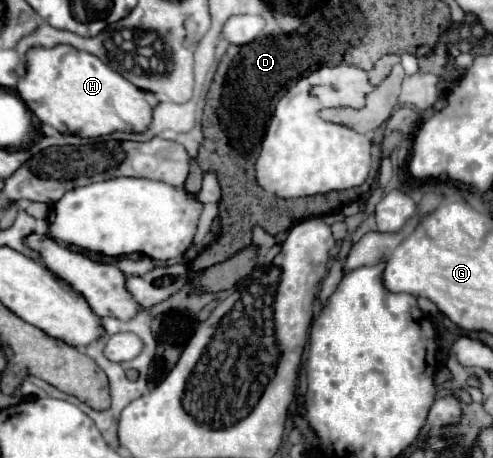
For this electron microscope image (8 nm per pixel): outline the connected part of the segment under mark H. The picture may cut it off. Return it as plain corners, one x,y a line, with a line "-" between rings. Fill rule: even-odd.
72,45
30,47
26,53
26,73
18,79
16,93
24,99
24,103
40,123
52,125
60,133
76,133
80,137
100,137
112,131
142,133
148,129
152,119
152,107
146,103
142,89
126,81
120,73
112,71
98,57
78,51

